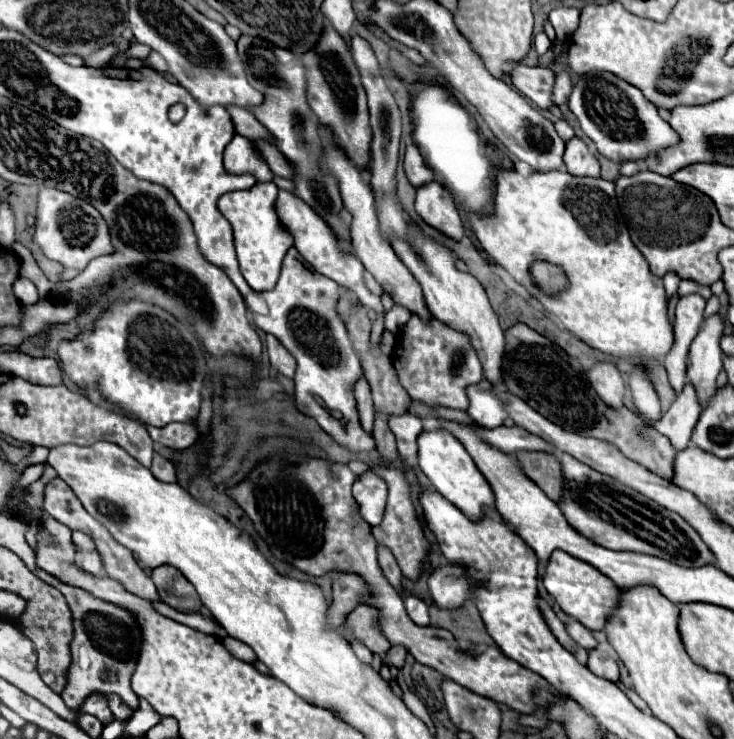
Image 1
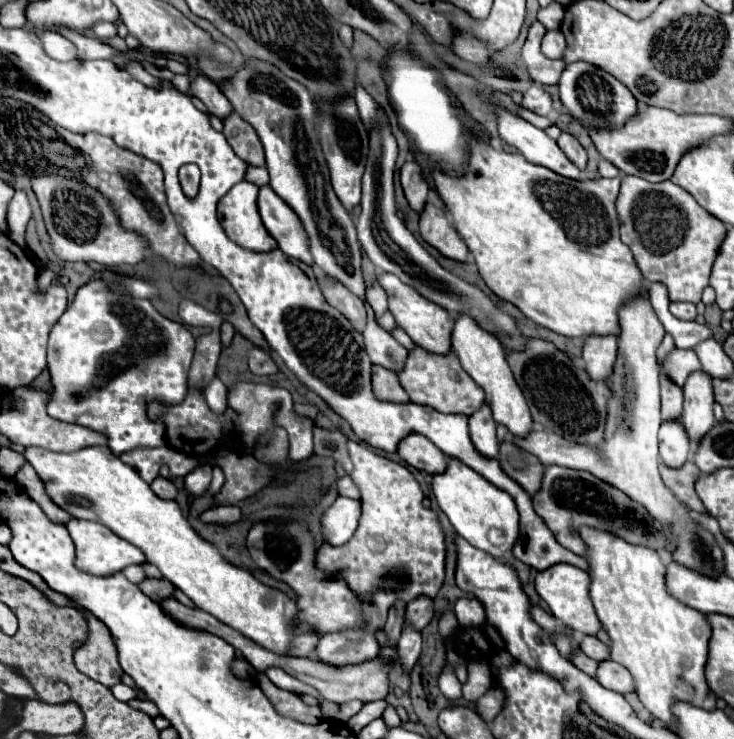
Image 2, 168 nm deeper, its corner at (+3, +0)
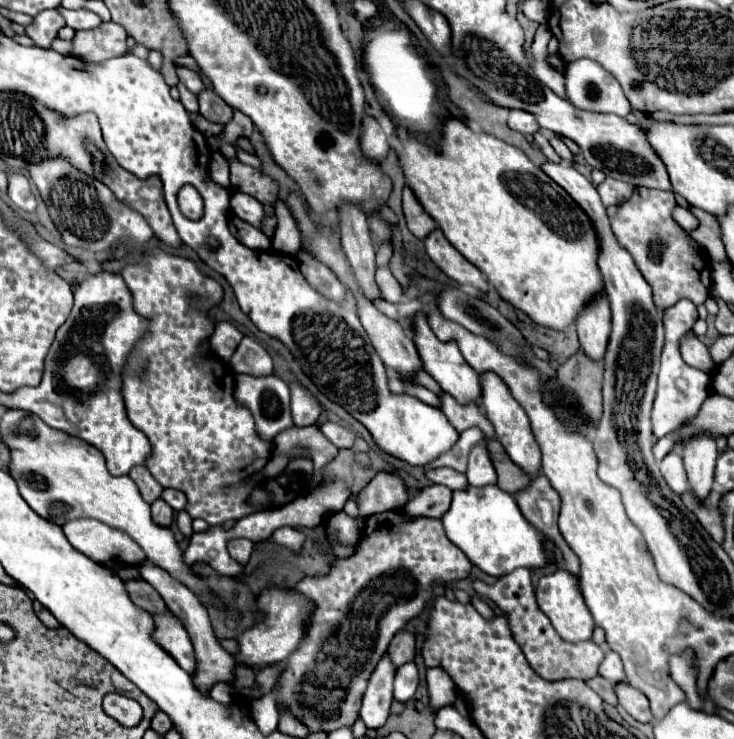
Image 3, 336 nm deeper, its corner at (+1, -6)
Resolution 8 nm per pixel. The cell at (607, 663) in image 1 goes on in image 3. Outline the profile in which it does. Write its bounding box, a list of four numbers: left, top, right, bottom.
[616,684,654,722]

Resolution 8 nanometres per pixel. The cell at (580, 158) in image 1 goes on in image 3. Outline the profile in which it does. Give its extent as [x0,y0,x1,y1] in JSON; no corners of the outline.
[550,138,574,162]

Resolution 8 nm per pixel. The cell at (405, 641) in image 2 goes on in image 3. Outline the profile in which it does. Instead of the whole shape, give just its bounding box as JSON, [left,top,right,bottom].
[394,662,418,702]

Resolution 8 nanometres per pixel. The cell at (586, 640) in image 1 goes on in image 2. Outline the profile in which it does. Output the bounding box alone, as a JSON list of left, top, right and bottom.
[580,636,610,662]

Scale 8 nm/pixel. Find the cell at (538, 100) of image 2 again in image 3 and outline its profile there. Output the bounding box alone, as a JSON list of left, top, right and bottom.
[508,110,540,134]

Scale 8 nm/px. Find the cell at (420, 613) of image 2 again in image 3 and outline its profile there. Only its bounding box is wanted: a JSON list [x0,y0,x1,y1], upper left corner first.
[388,630,416,668]

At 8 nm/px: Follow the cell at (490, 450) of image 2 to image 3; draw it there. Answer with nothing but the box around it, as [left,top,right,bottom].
[468,442,496,486]

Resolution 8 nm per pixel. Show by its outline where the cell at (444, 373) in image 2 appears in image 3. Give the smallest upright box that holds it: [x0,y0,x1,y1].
[438,392,496,438]

